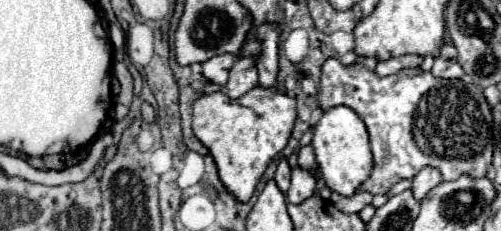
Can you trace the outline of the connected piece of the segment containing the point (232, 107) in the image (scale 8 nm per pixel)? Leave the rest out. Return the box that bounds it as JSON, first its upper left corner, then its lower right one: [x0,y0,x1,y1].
[193,86,295,204]

